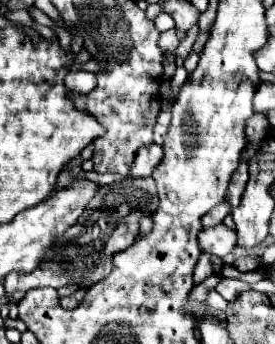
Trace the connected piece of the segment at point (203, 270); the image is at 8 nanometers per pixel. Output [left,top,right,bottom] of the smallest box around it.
[195,253,215,285]

